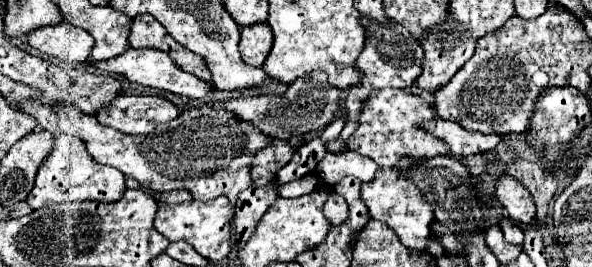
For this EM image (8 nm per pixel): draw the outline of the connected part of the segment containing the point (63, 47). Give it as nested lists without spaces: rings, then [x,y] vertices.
[[[66,21],[52,27],[40,27],[28,33],[28,43],[34,49],[60,59],[68,67],[86,63],[94,47],[94,39],[90,33]]]

